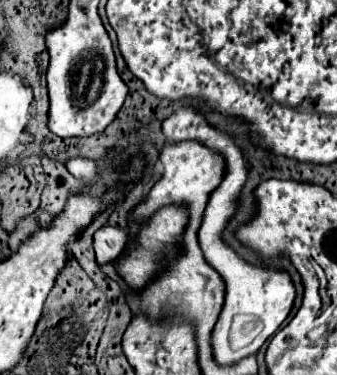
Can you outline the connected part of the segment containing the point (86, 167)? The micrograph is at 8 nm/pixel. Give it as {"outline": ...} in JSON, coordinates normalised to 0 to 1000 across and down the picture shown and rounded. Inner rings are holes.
{"outline":[[[228,421],[228,427],[205,427],[199,432],[199,453],[228,475],[228,480],[246,480],[258,491],[288,491],[294,485],[294,464],[288,464],[288,443],[276,427],[258,427],[258,421]]]}

